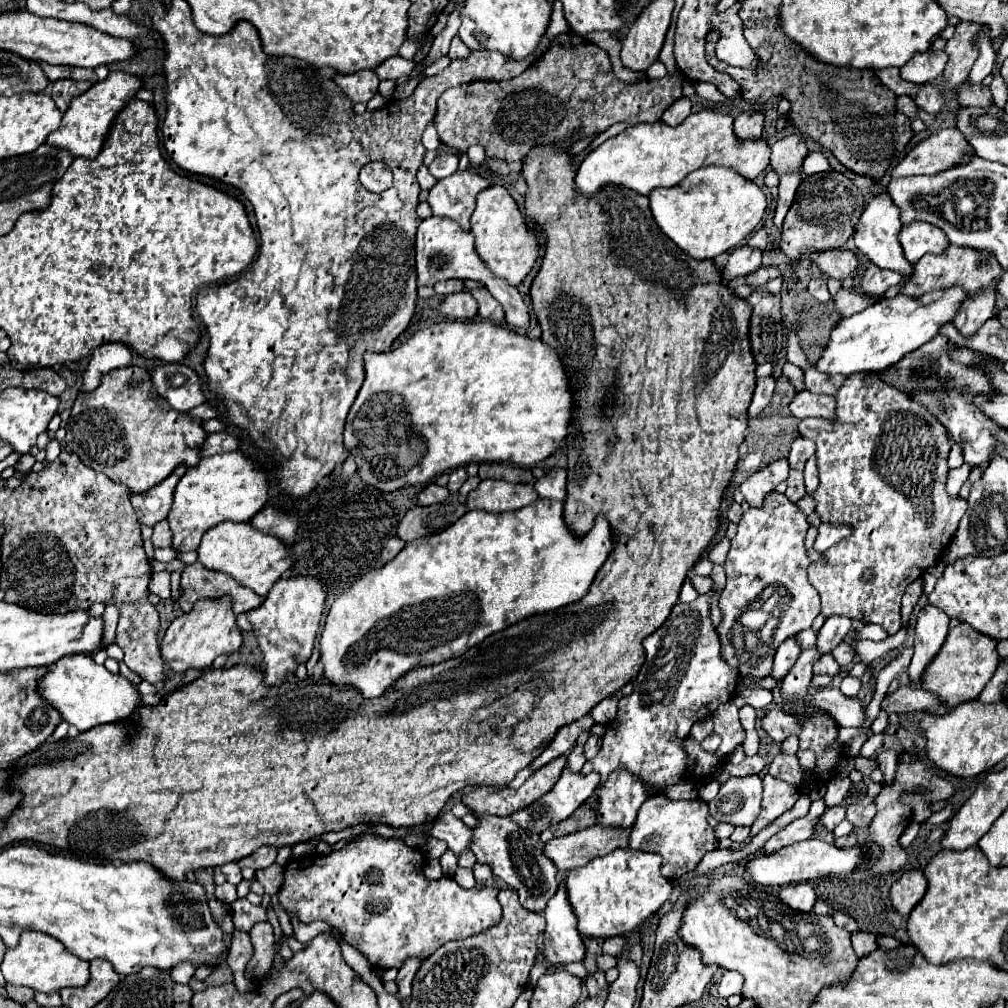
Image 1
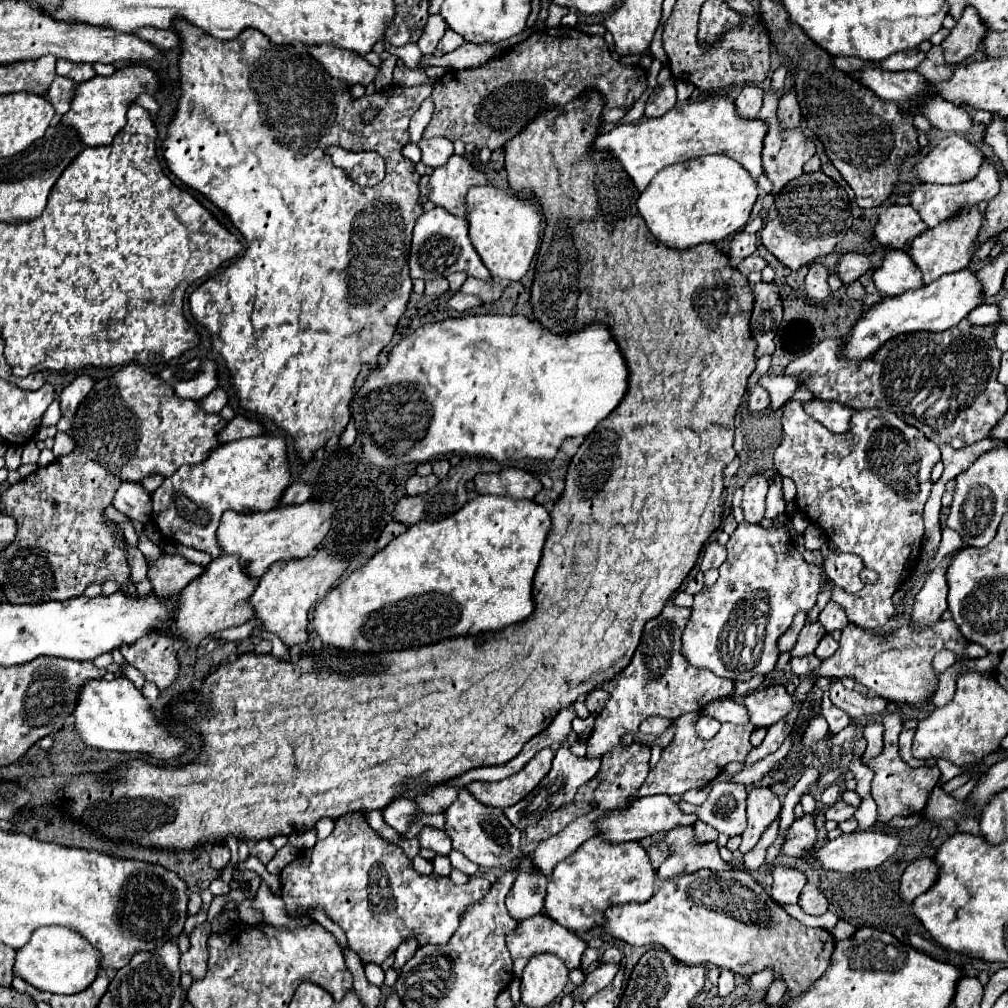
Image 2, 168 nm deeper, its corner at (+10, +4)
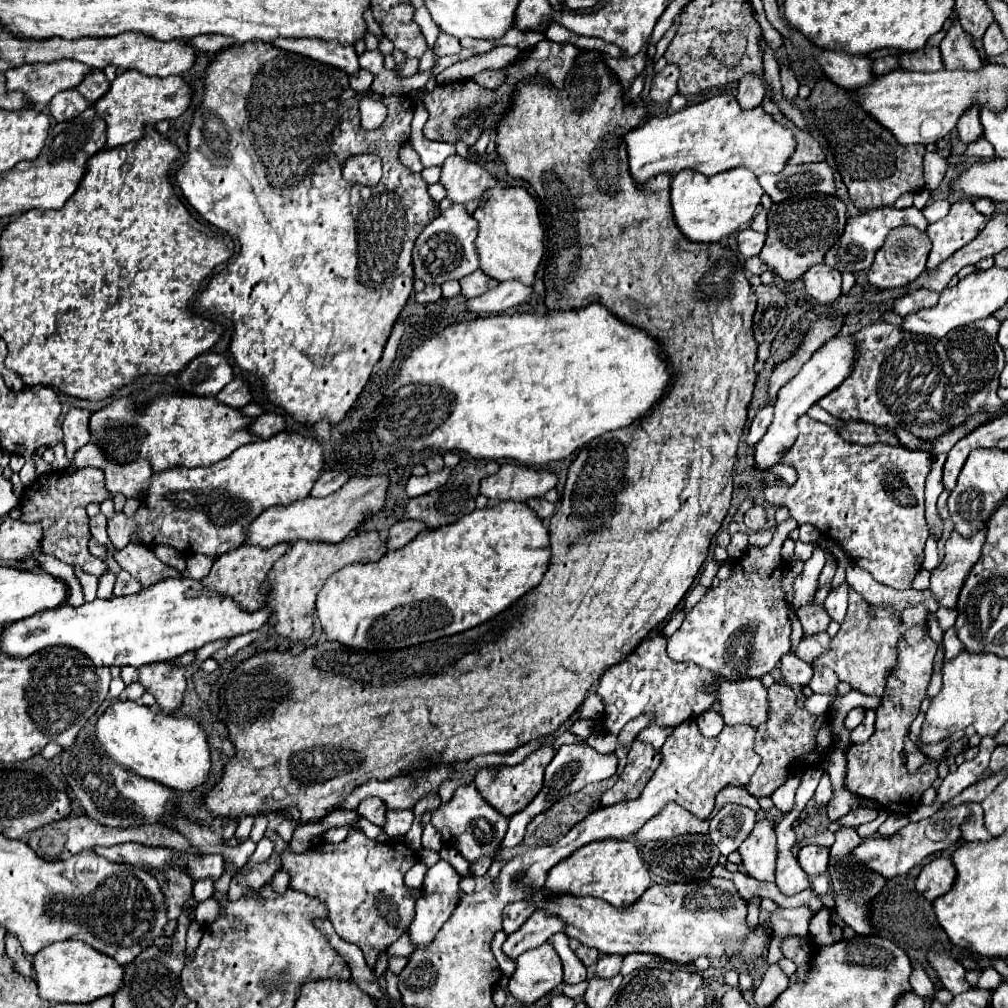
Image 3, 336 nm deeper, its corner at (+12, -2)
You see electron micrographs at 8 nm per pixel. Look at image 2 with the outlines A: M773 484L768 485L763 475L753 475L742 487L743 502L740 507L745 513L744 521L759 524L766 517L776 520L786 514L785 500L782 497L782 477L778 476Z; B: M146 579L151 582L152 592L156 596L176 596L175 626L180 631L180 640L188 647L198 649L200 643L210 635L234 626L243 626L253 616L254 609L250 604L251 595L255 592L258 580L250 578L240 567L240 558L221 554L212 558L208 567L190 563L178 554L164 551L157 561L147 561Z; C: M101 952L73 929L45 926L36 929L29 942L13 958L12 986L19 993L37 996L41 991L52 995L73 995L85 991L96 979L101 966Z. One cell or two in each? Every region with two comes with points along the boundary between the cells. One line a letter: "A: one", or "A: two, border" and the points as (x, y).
A: two, border (769, 485), (765, 495), (764, 516)
B: two, border (204, 568), (202, 573), (193, 578), (177, 596)
C: two, border (14, 976), (17, 975), (40, 991)

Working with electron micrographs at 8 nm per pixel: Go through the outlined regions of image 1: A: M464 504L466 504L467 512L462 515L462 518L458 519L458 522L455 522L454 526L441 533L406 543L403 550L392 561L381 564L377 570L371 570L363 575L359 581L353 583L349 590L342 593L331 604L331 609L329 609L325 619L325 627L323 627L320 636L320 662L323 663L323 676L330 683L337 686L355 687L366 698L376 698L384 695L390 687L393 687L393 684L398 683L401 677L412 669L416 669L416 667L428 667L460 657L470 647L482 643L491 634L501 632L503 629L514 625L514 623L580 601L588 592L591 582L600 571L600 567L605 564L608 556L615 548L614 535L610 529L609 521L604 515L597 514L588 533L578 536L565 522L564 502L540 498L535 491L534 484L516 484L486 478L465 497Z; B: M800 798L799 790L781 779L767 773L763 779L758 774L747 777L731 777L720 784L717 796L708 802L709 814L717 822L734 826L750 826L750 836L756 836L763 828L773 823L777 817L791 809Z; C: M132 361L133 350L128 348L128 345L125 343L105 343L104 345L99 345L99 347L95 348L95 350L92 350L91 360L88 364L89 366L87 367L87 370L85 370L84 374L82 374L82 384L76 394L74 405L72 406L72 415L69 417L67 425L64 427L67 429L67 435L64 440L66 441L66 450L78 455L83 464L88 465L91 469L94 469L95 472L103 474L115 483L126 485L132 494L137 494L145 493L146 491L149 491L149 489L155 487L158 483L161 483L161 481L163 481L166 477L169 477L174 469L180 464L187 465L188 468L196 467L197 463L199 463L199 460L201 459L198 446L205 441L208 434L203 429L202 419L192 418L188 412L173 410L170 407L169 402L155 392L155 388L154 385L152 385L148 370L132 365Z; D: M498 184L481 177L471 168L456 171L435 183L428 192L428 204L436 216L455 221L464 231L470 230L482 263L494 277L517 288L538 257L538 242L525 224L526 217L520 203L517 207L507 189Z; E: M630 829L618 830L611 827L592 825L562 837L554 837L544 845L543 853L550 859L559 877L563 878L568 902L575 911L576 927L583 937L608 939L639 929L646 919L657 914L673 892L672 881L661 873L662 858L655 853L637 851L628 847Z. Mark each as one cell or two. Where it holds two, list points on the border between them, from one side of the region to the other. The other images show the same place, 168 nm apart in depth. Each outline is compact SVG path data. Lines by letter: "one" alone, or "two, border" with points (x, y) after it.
A: two, border (540, 498), (525, 504), (521, 508), (502, 512), (489, 512), (481, 508), (467, 510)
B: two, border (762, 779), (760, 809), (750, 826)
C: two, border (131, 365), (109, 370), (101, 377), (99, 384), (93, 389), (79, 391)
D: two, border (492, 184), (484, 188), (475, 197), (475, 205), (469, 219), (470, 229)
E: two, border (627, 846), (618, 846), (605, 854), (596, 856), (585, 864), (570, 869), (563, 877)

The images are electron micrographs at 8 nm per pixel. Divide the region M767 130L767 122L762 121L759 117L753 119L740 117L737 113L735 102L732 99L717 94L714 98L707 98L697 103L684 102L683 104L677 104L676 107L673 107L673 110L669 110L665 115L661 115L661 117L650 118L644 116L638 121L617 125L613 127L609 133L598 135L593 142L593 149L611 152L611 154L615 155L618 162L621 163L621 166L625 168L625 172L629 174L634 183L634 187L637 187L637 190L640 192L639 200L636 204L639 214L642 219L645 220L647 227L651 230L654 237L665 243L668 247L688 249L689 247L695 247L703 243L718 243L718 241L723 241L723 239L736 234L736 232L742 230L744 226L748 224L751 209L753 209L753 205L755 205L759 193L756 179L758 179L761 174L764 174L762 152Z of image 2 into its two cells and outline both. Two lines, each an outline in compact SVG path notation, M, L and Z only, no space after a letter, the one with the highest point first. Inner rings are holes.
M718 94L697 103L677 104L661 117L641 117L638 121L613 127L609 133L598 135L593 149L606 150L615 155L629 174L639 192L647 190L649 183L663 168L686 163L705 155L727 155L741 163L751 177L764 174L762 152L767 136L767 122L761 118L744 119L737 113L735 102Z
M705 155L686 163L663 168L651 180L647 190L640 192L636 205L654 237L668 247L688 249L703 243L718 243L742 230L748 224L758 193L756 179L751 177L749 171L746 171L741 163L727 155Z

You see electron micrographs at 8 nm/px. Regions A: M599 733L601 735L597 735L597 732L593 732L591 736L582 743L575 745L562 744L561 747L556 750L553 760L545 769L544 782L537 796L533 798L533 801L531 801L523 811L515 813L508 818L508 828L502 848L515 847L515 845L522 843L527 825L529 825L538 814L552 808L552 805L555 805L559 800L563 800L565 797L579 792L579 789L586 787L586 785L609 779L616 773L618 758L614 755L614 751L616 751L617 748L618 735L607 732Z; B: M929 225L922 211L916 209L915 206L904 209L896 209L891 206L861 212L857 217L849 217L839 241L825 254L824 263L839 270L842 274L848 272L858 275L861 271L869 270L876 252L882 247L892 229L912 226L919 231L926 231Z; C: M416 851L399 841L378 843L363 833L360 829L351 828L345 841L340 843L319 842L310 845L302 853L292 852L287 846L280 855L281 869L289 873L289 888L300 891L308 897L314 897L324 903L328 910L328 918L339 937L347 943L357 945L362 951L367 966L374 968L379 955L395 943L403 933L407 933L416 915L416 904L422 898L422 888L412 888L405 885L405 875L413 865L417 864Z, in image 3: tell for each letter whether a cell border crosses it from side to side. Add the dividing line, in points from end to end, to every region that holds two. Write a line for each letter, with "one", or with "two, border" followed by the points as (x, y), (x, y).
A: two, border (586, 741), (599, 752), (613, 754)
B: one
C: one

